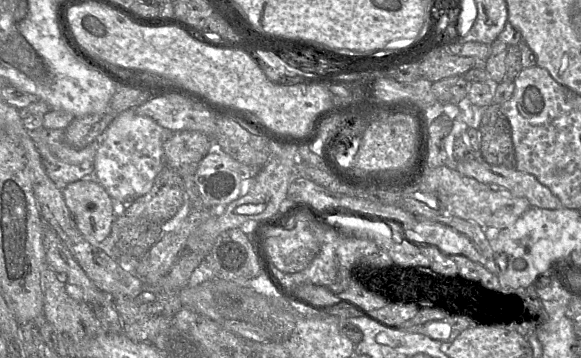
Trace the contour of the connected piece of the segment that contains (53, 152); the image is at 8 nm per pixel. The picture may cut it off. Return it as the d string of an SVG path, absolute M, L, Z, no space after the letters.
M40 128L28 132L48 176L59 189L63 190L72 182L93 176L98 139L84 148L75 149L65 142L63 129Z

